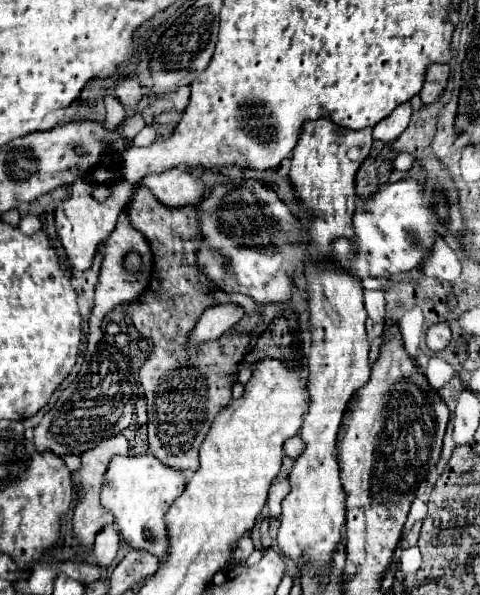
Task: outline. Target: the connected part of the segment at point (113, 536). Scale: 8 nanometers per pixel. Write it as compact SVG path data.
M115 524L107 526L105 530L101 530L101 534L97 534L95 538L95 546L93 546L93 554L95 554L95 562L99 566L107 566L115 560L117 550L119 550L119 530Z

